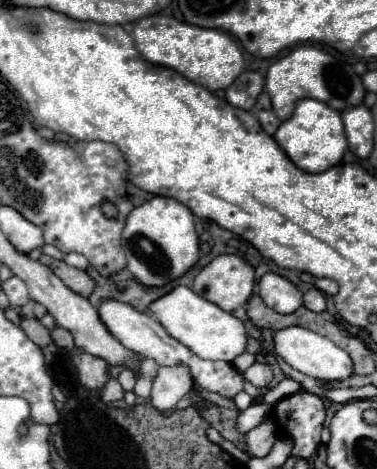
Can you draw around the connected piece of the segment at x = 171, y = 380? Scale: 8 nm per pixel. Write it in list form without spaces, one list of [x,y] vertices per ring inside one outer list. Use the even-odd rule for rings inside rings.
[[[185,366],[159,368],[151,388],[151,406],[159,412],[171,410],[185,394],[193,390],[193,380]]]

